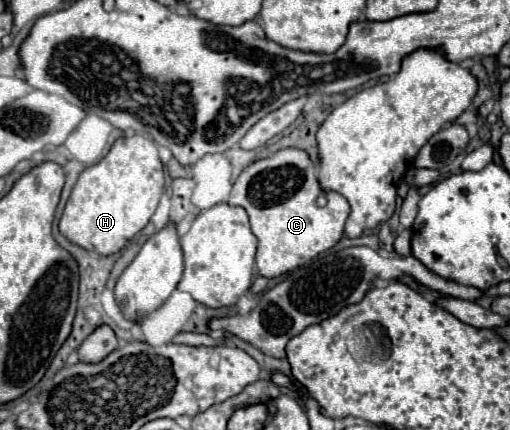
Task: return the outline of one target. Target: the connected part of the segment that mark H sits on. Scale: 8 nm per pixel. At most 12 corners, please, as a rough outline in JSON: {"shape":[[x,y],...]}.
{"shape":[[121,137],[81,171],[59,231],[113,255],[163,193],[155,141]]}

